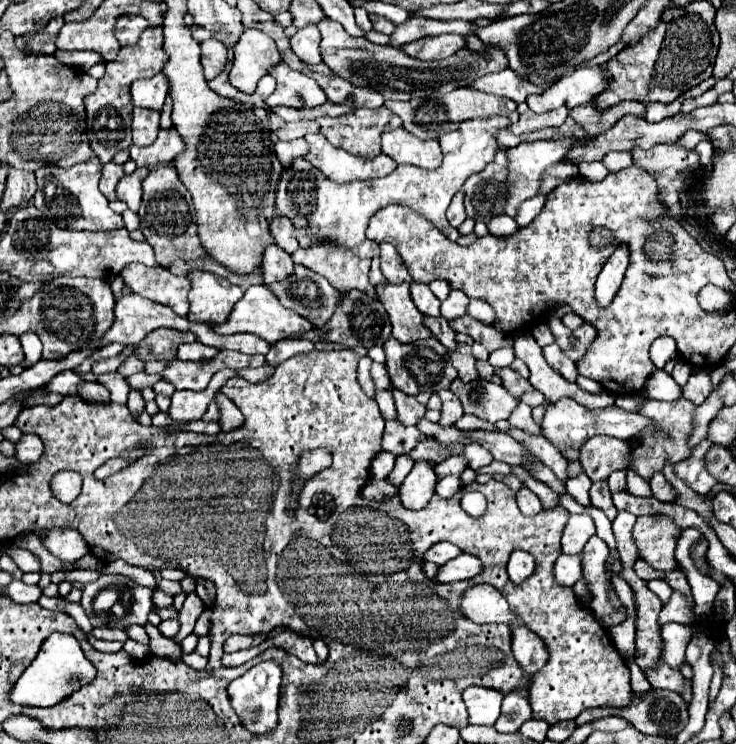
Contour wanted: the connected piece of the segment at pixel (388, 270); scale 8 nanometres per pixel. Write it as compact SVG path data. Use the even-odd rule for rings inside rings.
M381 244L381 272L391 284L399 284L399 282L413 284L413 278L409 276L401 256L391 244Z

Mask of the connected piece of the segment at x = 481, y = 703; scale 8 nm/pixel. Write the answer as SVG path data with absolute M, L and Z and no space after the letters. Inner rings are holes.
M471 686L463 692L463 700L467 704L471 724L493 726L497 722L501 712L501 700L503 700L503 694L499 690Z

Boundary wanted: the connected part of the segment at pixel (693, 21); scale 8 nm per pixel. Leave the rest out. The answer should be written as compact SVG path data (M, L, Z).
M693 2L693 4L689 4L687 8L667 8L663 14L661 14L661 22L659 22L659 26L657 28L653 28L653 30L649 30L639 42L635 42L635 44L631 44L631 46L625 46L615 58L611 58L607 64L605 64L605 74L607 74L607 80L609 80L609 84L607 84L607 88L603 90L603 94L599 94L599 98L595 98L595 106L597 108L601 108L601 110L605 110L605 108L611 108L611 106L615 106L615 104L619 104L619 102L623 102L623 100L639 100L639 102L673 102L677 96L681 96L683 92L687 92L689 88L693 88L693 86L697 86L699 82L703 82L703 80L707 80L709 76L711 76L711 72L713 72L713 66L715 66L715 56L717 56L717 50L719 50L719 32L715 30L715 8L709 4L709 2Z

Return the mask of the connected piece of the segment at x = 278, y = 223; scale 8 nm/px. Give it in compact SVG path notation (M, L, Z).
M275 218L271 224L271 234L273 234L277 246L281 250L285 250L287 254L293 254L299 248L299 242L295 242L295 238L291 238L293 236L291 228L293 226L285 218Z

